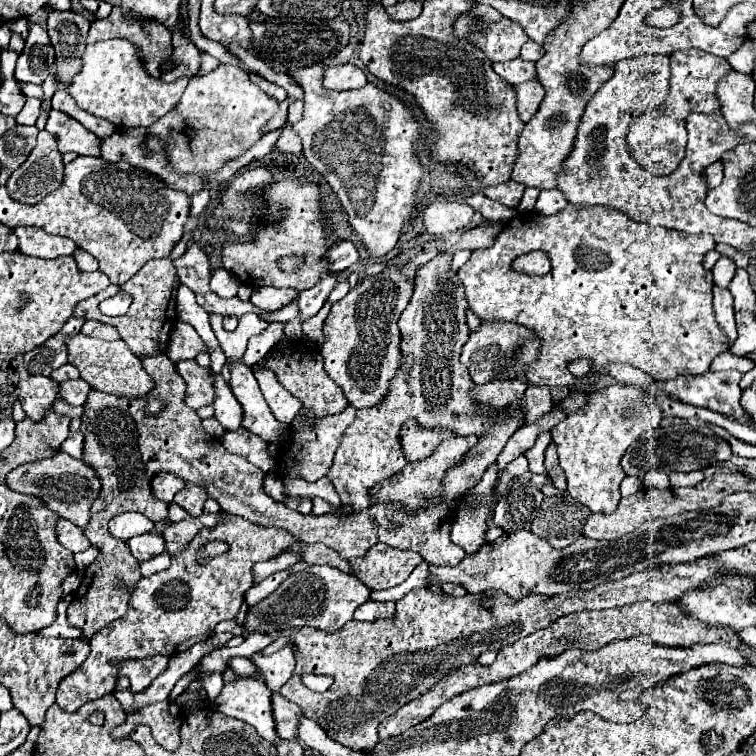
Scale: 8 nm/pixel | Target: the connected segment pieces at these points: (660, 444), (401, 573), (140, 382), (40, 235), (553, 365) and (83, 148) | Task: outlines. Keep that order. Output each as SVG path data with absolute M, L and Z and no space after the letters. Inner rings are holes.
M670 424L652 432L642 434L624 454L622 468L628 474L620 484L620 494L630 496L640 490L642 478L648 470L664 470L664 472L692 472L692 470L704 470L712 464L724 462L732 458L730 446L726 440L716 436L708 426L690 426L690 424Z
M376 544L364 558L352 558L350 564L354 564L358 578L370 590L388 590L402 584L412 574L420 564L420 554Z
M78 332L70 340L66 340L66 348L68 348L68 362L80 370L80 378L84 378L94 390L126 398L138 398L146 396L154 388L154 380L144 372L140 358L134 356L122 340L102 342L98 338L84 336L82 332Z
M20 226L14 230L18 236L18 252L36 258L56 258L56 256L70 256L76 250L76 244L70 238L52 236L42 228L34 226Z
M566 206L558 214L552 214L552 216L542 216L538 212L524 212L524 214L518 214L516 218L512 218L502 228L498 238L494 240L494 246L490 246L486 250L474 250L472 252L472 258L458 270L458 278L464 282L470 310L474 314L478 314L482 320L512 320L516 324L522 324L522 326L530 328L538 336L538 340L540 340L538 360L534 364L530 364L526 368L526 374L524 374L526 384L530 384L530 386L550 386L550 388L564 388L566 386L566 388L572 388L576 384L582 384L584 378L572 376L568 372L568 368L566 368L566 364L570 360L576 360L576 358L590 358L590 360L594 360L594 366L592 366L594 376L588 376L586 378L588 382L596 382L596 378L600 376L602 366L604 364L612 364L612 362L632 364L634 368L640 368L646 374L650 374L652 380L670 380L670 378L676 378L676 376L682 376L682 374L700 376L700 374L708 372L710 362L718 354L728 352L730 346L732 346L728 336L724 332L720 332L720 326L714 320L714 312L712 312L712 272L704 270L704 266L702 266L702 260L704 260L706 252L710 252L712 248L714 248L714 238L708 236L708 234L684 234L684 232L676 232L676 230L668 230L668 228L654 228L654 226L644 224L644 222L642 224L634 222L628 216L624 216L622 212L616 212L616 210L604 208L604 206L598 206L598 208L592 208L592 210L590 208L576 210L572 206ZM660 230L662 230L662 236L660 236ZM534 250L542 250L542 252L548 254L550 264L552 264L550 272L544 274L544 276L528 276L528 274L514 272L514 268L512 268L514 258L518 258L522 254L528 254L528 252L534 252ZM632 266L634 266L634 272L636 272L636 266L638 266L638 270L642 268L642 272L640 274L628 272L628 268L632 270Z
M56 110L50 112L48 122L46 122L46 132L50 132L56 138L56 144L63 154L65 165L76 159L77 154L98 156L100 140L90 130L86 130L80 122L76 122L64 112L56 112Z

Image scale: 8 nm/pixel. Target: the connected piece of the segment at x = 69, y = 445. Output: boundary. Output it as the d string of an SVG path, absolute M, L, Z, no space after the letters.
M74 418L70 422L70 436L62 444L62 450L66 454L72 454L74 458L80 458L82 456L82 432L80 432L80 420L78 418Z

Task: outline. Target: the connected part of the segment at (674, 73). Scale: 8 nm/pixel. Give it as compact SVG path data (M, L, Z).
M684 50L670 54L670 92L656 110L646 110L642 116L634 118L626 144L630 156L654 176L666 176L678 168L685 156L685 120L692 112L718 112L720 104L716 98L716 84L722 76L730 72L730 64L724 58L702 50Z

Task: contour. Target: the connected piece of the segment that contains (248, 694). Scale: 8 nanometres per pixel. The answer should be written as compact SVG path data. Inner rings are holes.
M234 658L234 660L229 660L228 668L234 670L238 674L238 678L232 684L224 682L224 688L216 696L216 700L212 700L212 706L216 710L220 710L224 716L230 716L230 718L236 718L236 720L242 720L242 722L250 724L252 728L256 728L256 732L262 738L266 738L272 744L276 744L280 738L276 736L276 730L274 730L274 718L272 718L272 710L270 710L272 708L272 704L270 704L270 690L266 688L264 680L254 678L254 676L258 676L256 666L252 664L250 658ZM246 676L250 676L250 678L246 678Z

